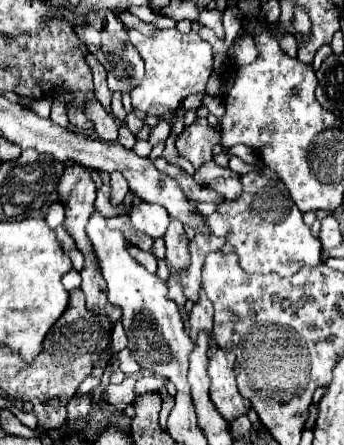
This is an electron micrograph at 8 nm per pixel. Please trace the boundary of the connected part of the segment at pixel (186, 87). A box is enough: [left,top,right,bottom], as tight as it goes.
[128,28,212,116]

